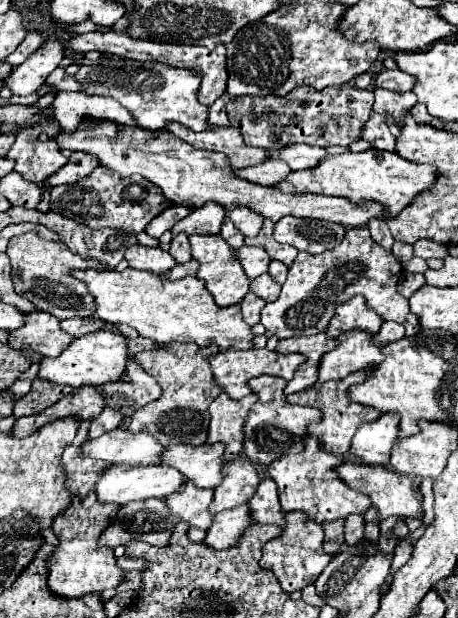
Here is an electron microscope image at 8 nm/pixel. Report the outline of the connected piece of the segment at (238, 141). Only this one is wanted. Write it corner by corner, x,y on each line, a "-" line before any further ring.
170,121
170,125
166,125
166,129
196,149
222,151
228,157
232,169
256,165
256,163
266,161
266,157
268,157
266,149
248,147
242,141
242,135
238,133
238,129
234,129
234,127
212,127
212,125
208,125
208,129
204,129
202,133
194,133
192,129
186,129
184,125

